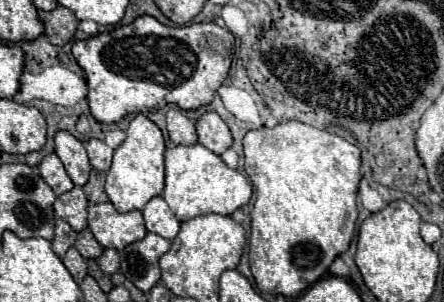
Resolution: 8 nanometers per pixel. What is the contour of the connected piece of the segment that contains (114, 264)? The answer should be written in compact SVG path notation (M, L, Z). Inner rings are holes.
M105 248L97 258L97 264L105 274L115 274L119 270L119 252L115 248Z

